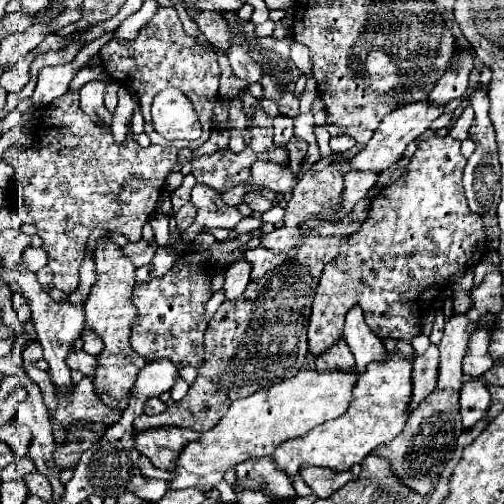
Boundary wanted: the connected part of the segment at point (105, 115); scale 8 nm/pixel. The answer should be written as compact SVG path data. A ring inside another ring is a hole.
M90 81L80 89L80 107L86 115L90 115L98 125L110 127L112 113L104 107L104 91L106 81Z

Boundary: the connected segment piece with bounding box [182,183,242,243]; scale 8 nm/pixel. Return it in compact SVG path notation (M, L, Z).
M196 183L190 191L190 197L192 197L192 203L198 207L198 215L196 215L196 221L182 233L182 241L186 243L192 243L194 237L204 227L206 229L212 229L212 227L234 229L236 223L242 219L236 207L226 207L220 193L206 185Z

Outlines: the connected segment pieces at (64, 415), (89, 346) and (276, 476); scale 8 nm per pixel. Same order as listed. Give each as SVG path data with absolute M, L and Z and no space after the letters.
M86 377L76 383L70 399L58 395L58 409L52 415L52 421L60 425L70 425L76 419L88 419L104 425L114 425L118 421L116 411L110 411L100 401L96 401L94 385Z
M84 329L82 343L84 343L84 351L90 355L96 355L100 353L100 349L104 349L104 343L100 341L100 337L96 337L96 333L92 333L92 329Z
M258 457L236 465L238 481L246 489L266 489L266 495L274 499L292 499L296 491L282 469L276 469L270 457Z

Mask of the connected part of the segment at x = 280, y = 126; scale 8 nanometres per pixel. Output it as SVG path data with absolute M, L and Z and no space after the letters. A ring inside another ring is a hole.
M284 115L274 117L274 139L278 145L286 145L294 131L294 119L288 119Z

